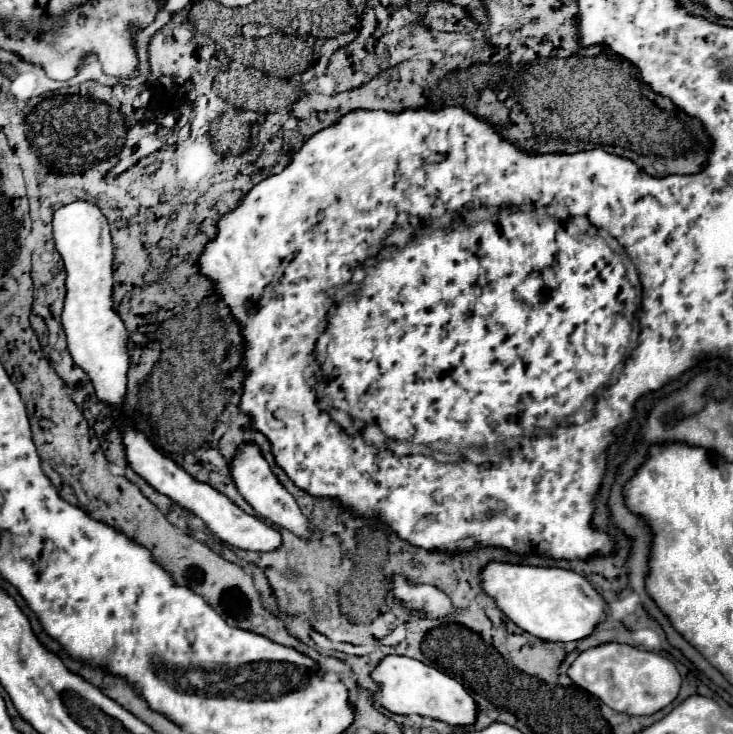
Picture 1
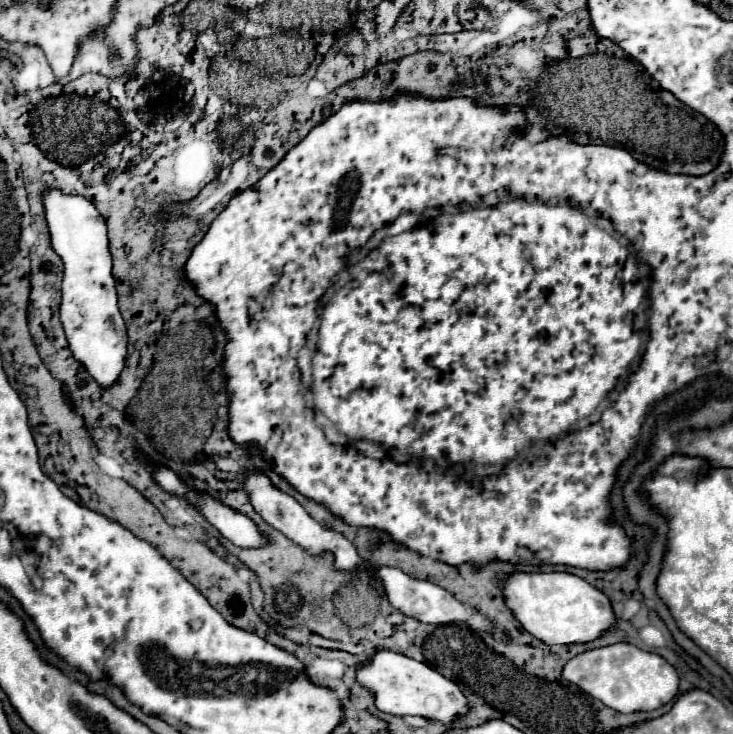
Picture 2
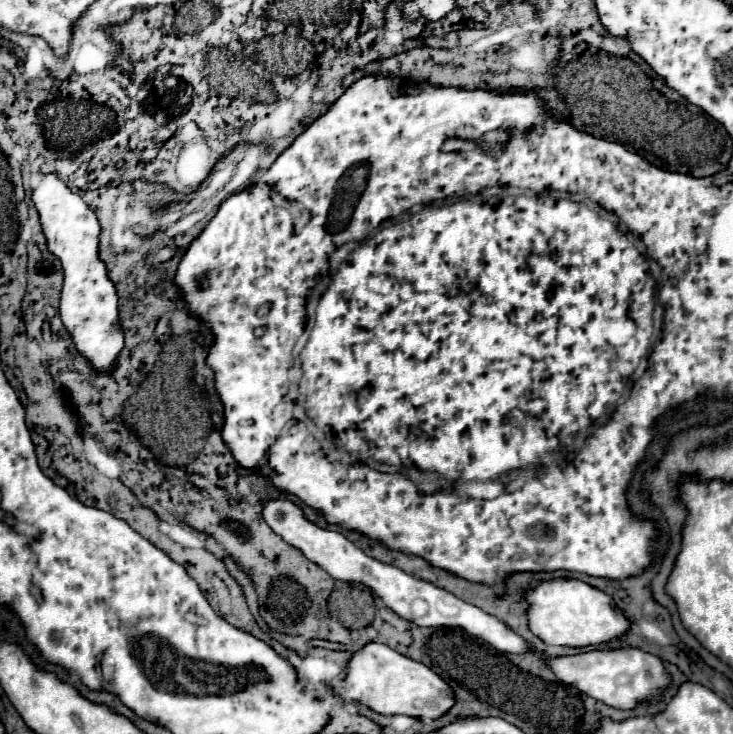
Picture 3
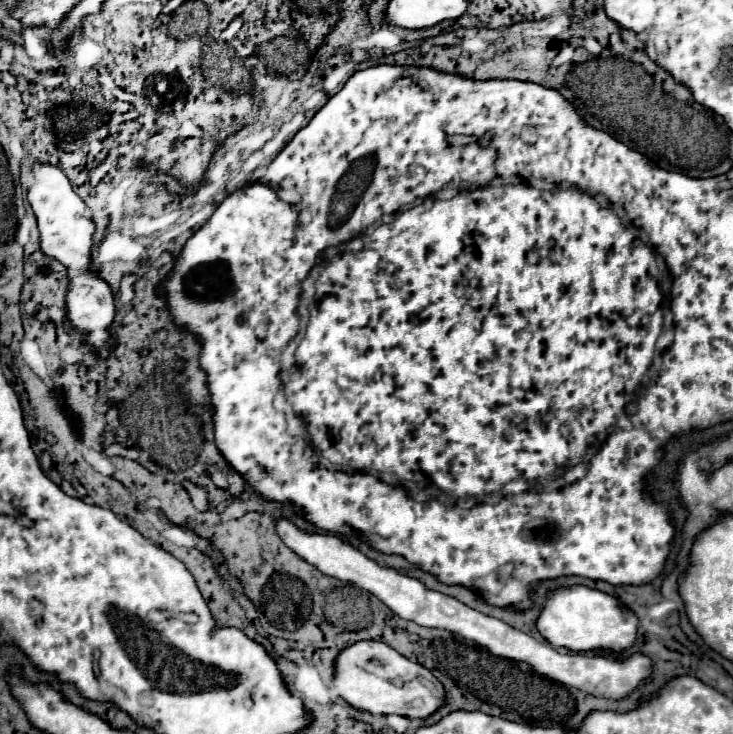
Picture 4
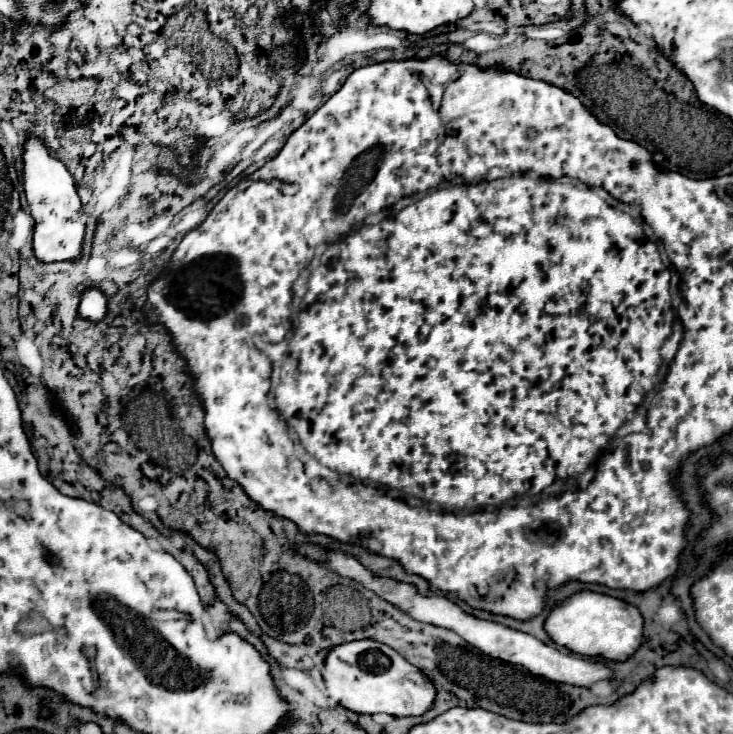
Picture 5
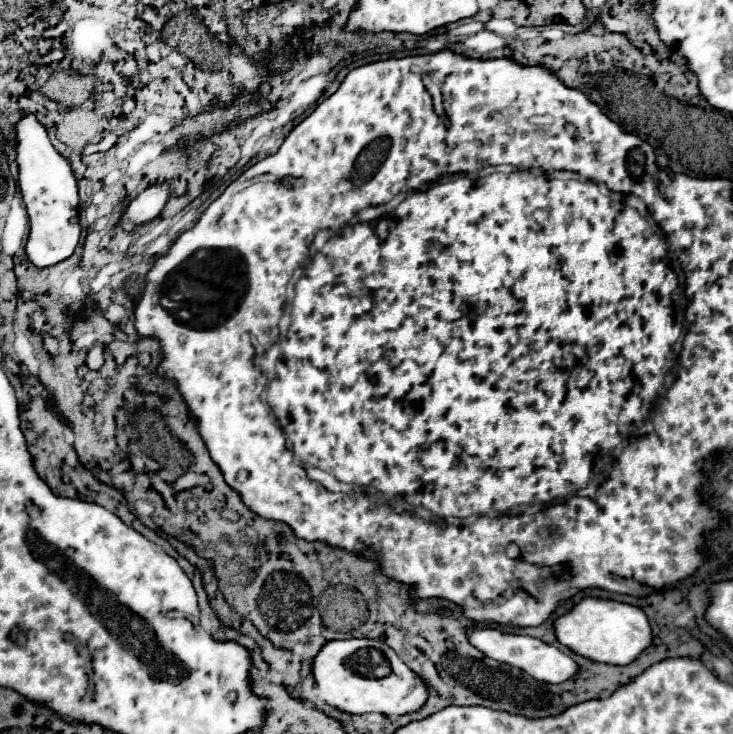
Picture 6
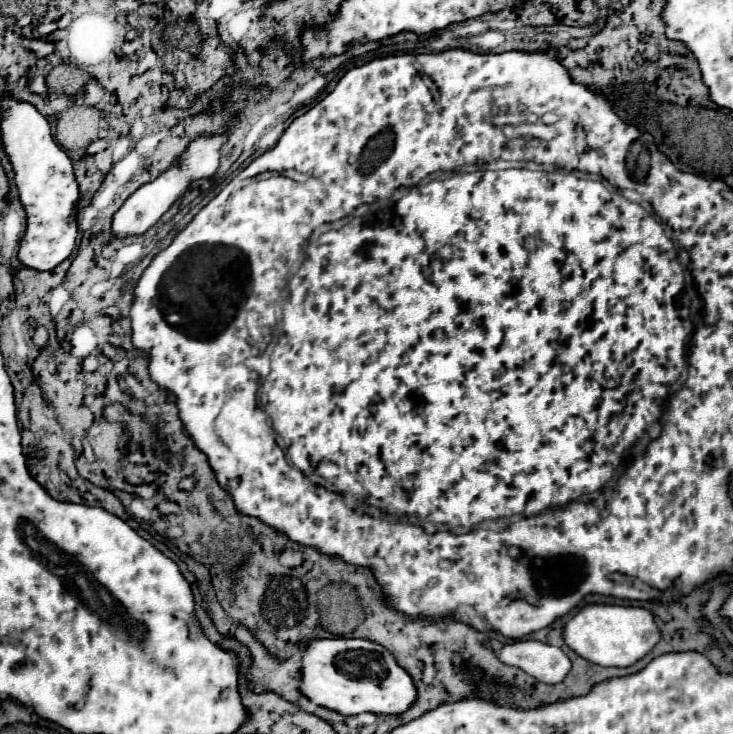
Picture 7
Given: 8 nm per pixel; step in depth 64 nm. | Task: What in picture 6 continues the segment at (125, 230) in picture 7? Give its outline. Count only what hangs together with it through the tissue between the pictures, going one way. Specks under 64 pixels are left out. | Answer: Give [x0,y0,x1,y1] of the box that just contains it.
[122,182,170,224]

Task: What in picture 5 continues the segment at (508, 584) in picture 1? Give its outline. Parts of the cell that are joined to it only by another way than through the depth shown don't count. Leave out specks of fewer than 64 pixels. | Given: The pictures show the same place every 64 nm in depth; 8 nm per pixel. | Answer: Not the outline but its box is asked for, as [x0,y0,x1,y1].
[544,590,644,662]

